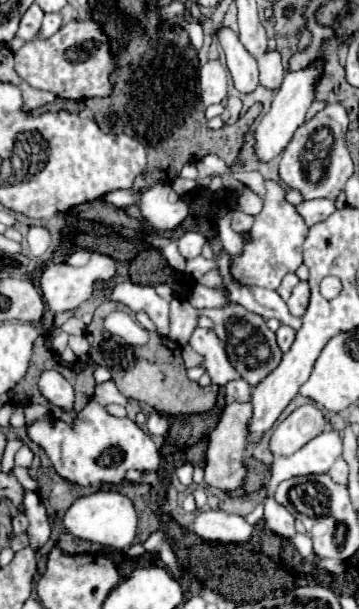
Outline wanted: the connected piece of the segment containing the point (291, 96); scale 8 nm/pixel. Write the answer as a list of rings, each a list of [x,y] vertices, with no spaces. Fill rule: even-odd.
[[[316,57],[310,65],[298,69],[298,71],[286,73],[284,83],[278,89],[278,95],[274,97],[270,109],[264,113],[262,121],[254,129],[254,147],[252,149],[254,149],[254,155],[258,157],[258,161],[268,163],[274,157],[278,157],[286,149],[286,145],[292,139],[294,131],[304,123],[310,105],[316,99],[316,85],[324,75],[324,63],[326,61],[322,57]]]

